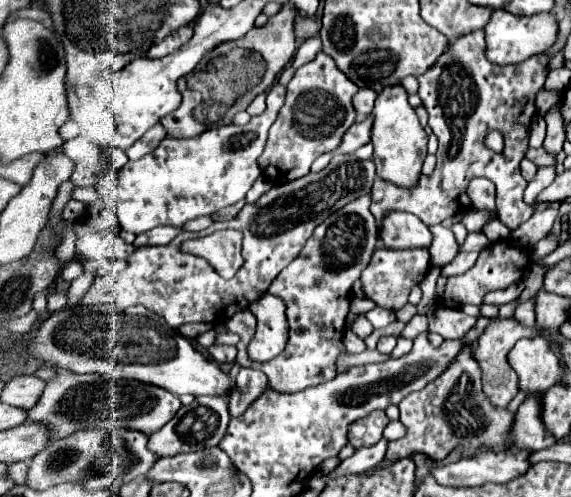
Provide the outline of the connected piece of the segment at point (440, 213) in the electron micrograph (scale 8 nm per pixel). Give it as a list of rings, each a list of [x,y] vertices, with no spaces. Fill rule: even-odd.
[[[483,30],[471,32],[461,38],[451,38],[451,48],[445,52],[439,62],[423,76],[419,76],[419,98],[423,106],[429,112],[429,126],[433,134],[439,138],[439,148],[437,148],[437,166],[431,176],[421,176],[417,186],[411,190],[399,188],[395,184],[387,184],[383,180],[375,180],[373,190],[371,190],[371,212],[381,222],[383,214],[389,210],[405,210],[413,212],[419,216],[427,226],[429,224],[441,224],[445,218],[469,208],[469,196],[467,196],[467,184],[475,176],[491,178],[491,182],[497,188],[497,214],[503,224],[513,232],[517,230],[523,222],[527,222],[533,214],[533,206],[523,202],[523,192],[527,186],[527,180],[519,172],[519,162],[523,160],[523,154],[527,150],[527,138],[529,138],[529,124],[537,112],[535,108],[535,94],[543,88],[545,78],[547,78],[547,56],[539,54],[533,56],[531,60],[525,60],[523,64],[509,64],[509,66],[499,66],[491,64],[485,56],[485,34]],[[489,130],[499,130],[505,138],[505,148],[501,154],[495,154],[485,146],[485,136]]]

